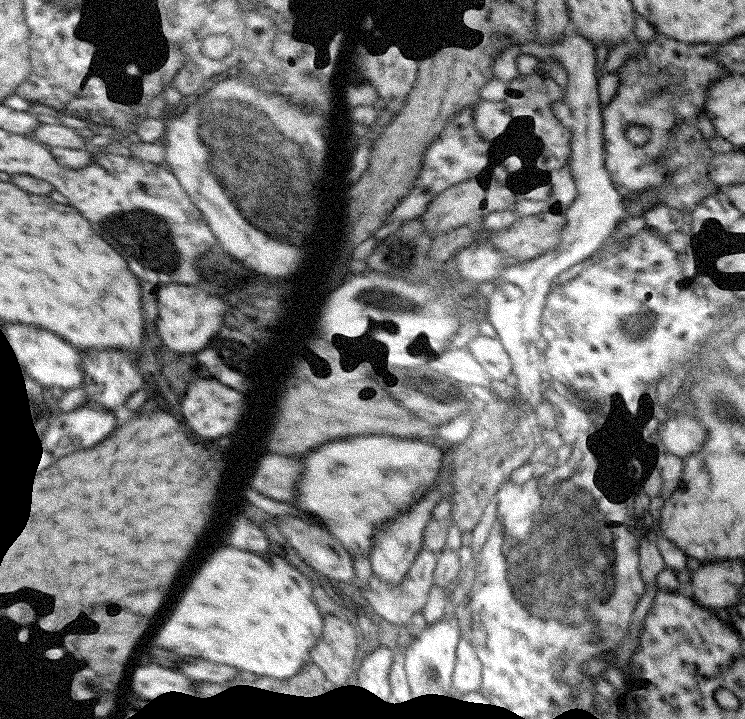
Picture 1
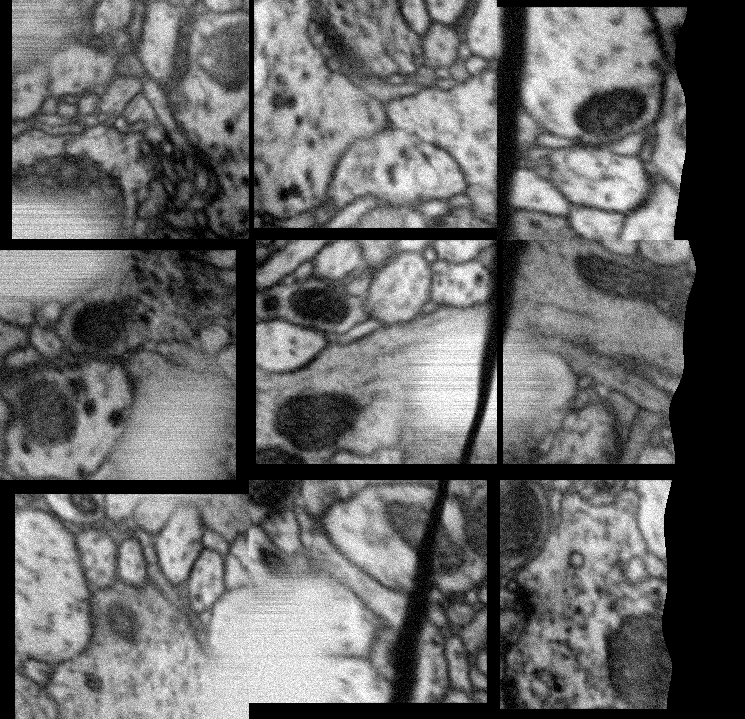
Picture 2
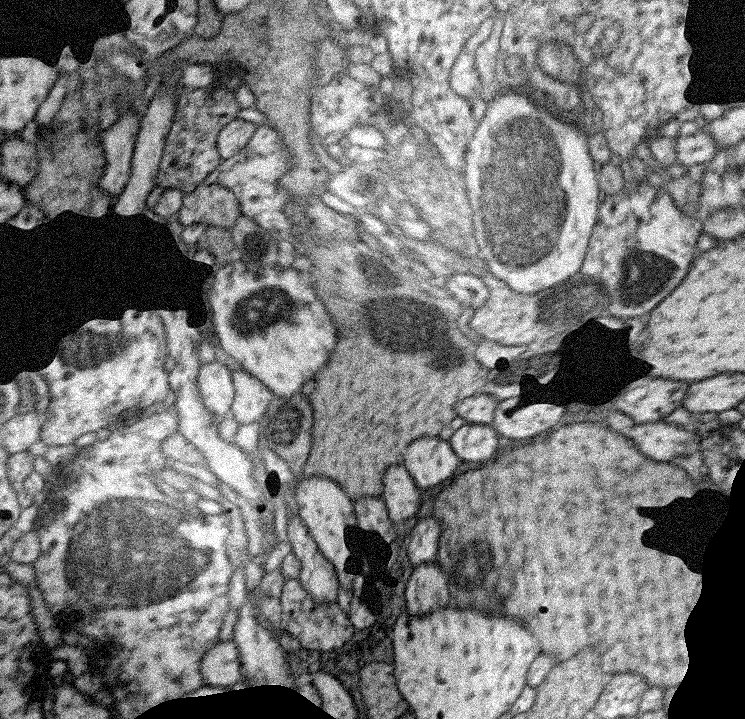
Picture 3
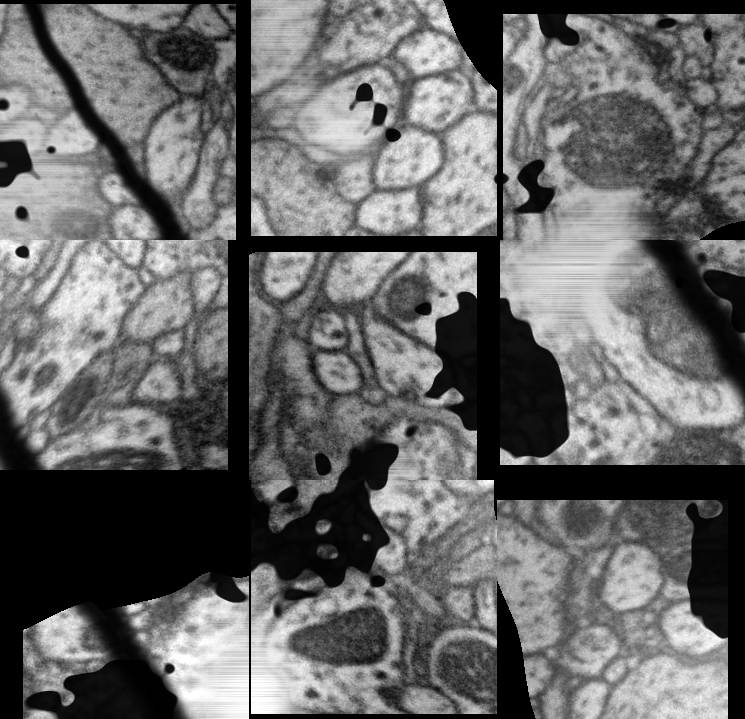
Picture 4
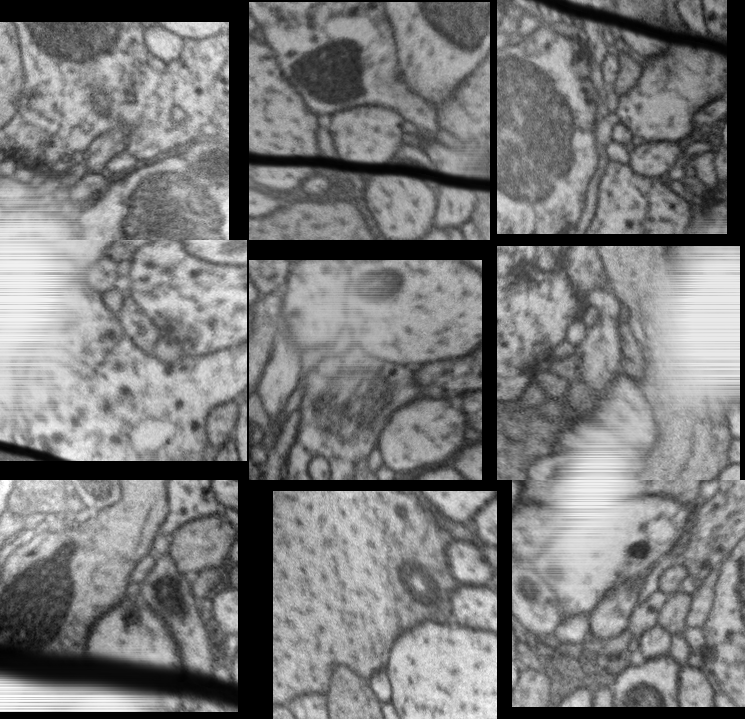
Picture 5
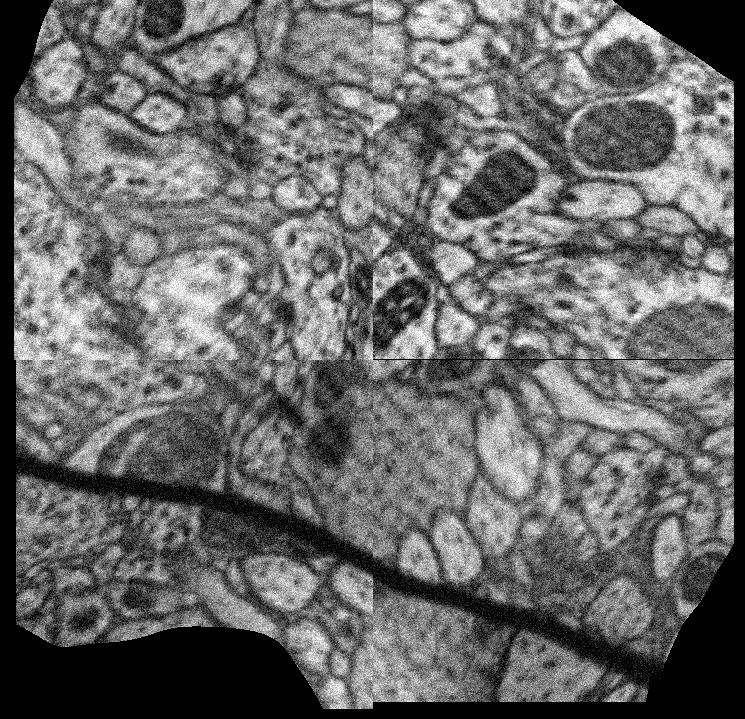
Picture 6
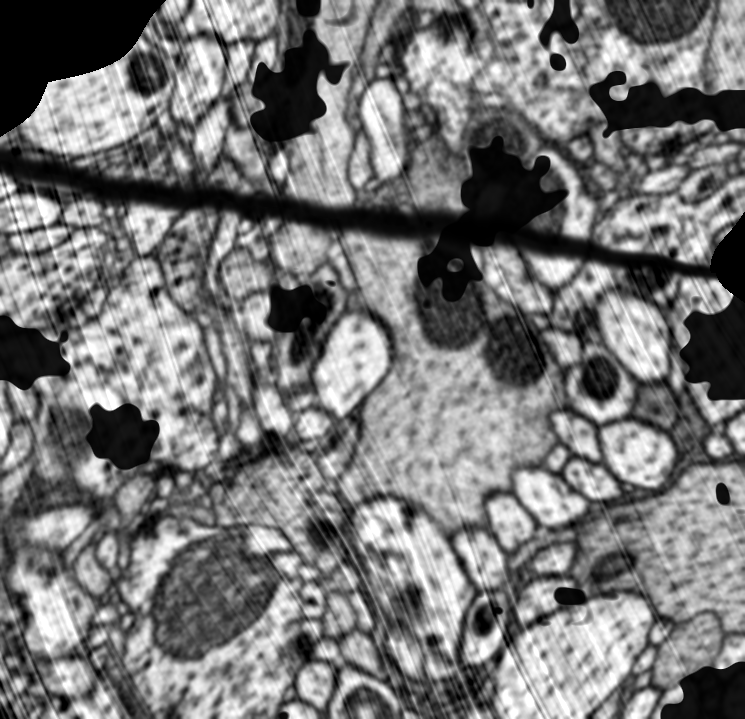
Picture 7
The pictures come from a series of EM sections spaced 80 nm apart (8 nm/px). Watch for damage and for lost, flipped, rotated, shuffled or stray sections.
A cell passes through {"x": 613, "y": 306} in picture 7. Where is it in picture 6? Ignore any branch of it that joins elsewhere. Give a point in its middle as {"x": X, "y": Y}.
{"x": 282, "y": 583}

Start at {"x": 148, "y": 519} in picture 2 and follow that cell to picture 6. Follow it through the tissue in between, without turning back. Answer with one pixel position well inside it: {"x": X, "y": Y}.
{"x": 460, "y": 558}

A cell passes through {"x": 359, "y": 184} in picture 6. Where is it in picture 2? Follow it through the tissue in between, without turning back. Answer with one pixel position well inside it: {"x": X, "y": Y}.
{"x": 398, "y": 291}

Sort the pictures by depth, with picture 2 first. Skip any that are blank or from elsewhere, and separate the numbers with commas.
2, 7, 5, 1, 3, 4, 6

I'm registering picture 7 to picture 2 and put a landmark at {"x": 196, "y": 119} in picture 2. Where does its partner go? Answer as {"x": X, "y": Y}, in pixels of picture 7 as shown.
{"x": 121, "y": 480}

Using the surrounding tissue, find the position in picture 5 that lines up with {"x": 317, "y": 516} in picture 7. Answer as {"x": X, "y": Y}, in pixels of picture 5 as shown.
{"x": 718, "y": 521}

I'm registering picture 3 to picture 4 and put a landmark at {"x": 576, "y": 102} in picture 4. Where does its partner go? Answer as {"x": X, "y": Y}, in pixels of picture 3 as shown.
{"x": 179, "y": 507}

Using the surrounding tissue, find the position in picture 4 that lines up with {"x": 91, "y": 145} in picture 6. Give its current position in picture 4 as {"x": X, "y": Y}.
{"x": 271, "y": 354}

